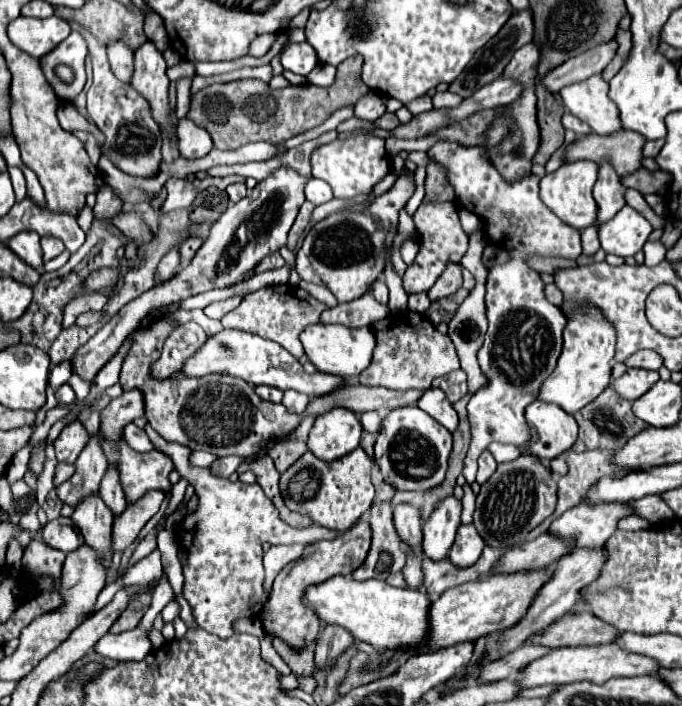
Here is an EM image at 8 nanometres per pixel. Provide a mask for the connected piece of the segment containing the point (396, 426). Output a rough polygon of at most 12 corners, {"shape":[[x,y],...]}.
{"shape":[[418,406],[380,424],[374,458],[396,490],[444,480],[452,434]]}

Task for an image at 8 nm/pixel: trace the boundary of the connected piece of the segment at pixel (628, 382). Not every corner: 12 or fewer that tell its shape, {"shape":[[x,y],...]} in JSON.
{"shape":[[626,370],[614,390],[636,400],[660,380],[658,372]]}

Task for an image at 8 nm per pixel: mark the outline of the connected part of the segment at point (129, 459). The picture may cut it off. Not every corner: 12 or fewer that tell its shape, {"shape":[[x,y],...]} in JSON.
{"shape":[[100,432],[128,504],[148,490],[170,494],[174,464],[158,450],[140,454]]}

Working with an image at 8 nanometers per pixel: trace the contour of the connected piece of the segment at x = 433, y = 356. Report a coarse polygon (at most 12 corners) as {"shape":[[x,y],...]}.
{"shape":[[424,314],[372,324],[364,386],[428,390],[460,368],[456,348]]}

